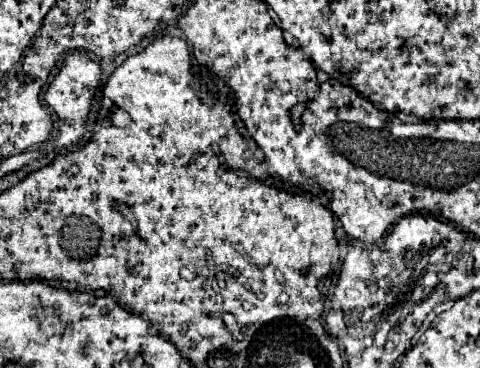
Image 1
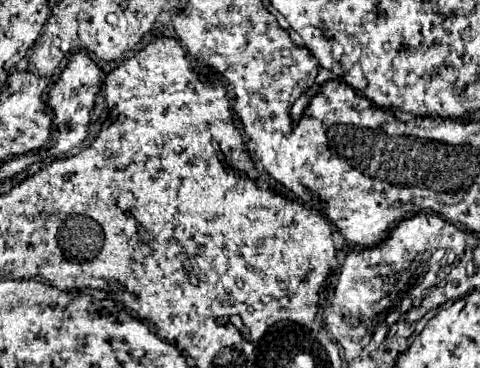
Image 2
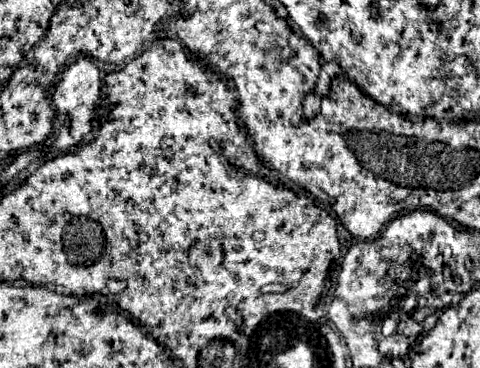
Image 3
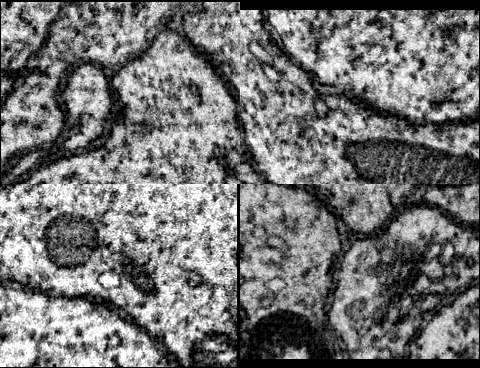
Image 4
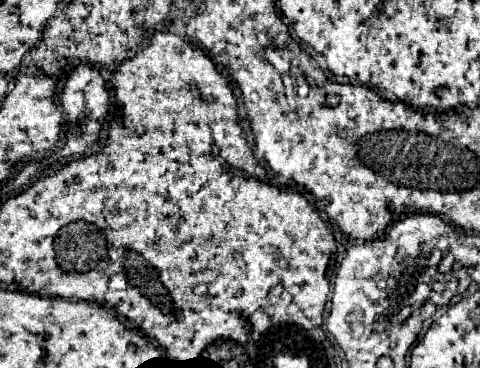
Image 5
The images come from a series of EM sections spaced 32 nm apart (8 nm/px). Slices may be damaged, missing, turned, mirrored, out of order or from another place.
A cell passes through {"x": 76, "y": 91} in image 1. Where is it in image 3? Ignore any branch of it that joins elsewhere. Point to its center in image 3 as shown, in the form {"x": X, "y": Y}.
{"x": 77, "y": 95}

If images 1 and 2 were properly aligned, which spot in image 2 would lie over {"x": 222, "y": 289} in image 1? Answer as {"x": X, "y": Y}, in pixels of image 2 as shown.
{"x": 227, "y": 294}

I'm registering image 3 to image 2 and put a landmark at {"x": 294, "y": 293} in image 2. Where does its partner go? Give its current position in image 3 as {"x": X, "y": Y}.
{"x": 294, "y": 283}

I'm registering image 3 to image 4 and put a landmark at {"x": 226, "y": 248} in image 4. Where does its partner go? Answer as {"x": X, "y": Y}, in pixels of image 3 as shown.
{"x": 226, "y": 247}

